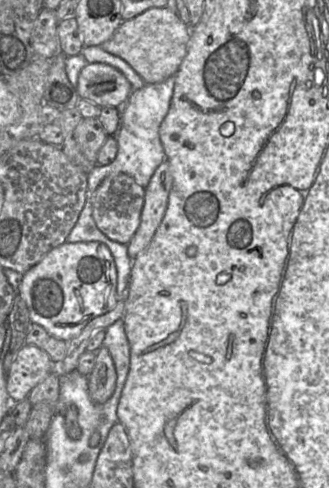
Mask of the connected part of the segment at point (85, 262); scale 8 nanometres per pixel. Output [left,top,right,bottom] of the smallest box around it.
[17,241,125,342]

